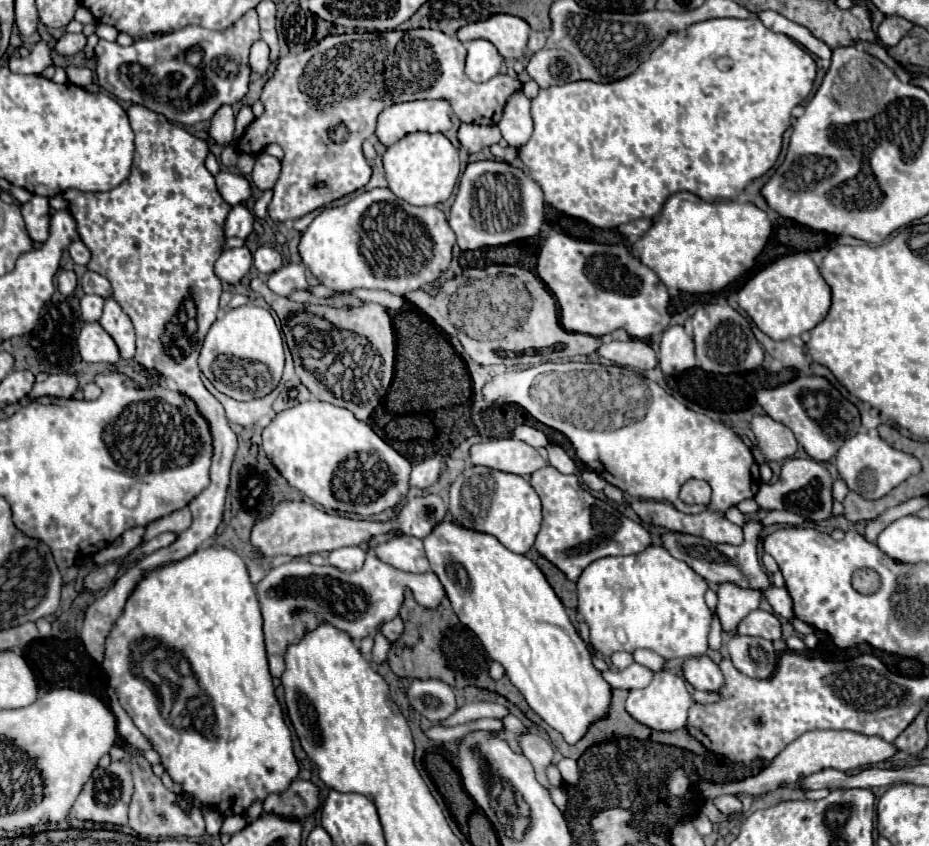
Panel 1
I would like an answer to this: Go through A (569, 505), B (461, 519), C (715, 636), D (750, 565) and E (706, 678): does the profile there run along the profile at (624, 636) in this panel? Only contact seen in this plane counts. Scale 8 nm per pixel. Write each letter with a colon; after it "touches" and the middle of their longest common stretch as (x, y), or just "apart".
A: touches (611, 556)
B: apart
C: touches (710, 621)
D: touches (687, 565)
E: touches (693, 656)

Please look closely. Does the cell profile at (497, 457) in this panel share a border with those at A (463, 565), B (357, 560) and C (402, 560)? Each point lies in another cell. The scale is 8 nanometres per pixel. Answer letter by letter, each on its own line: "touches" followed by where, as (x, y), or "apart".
A: apart
B: apart
C: apart

